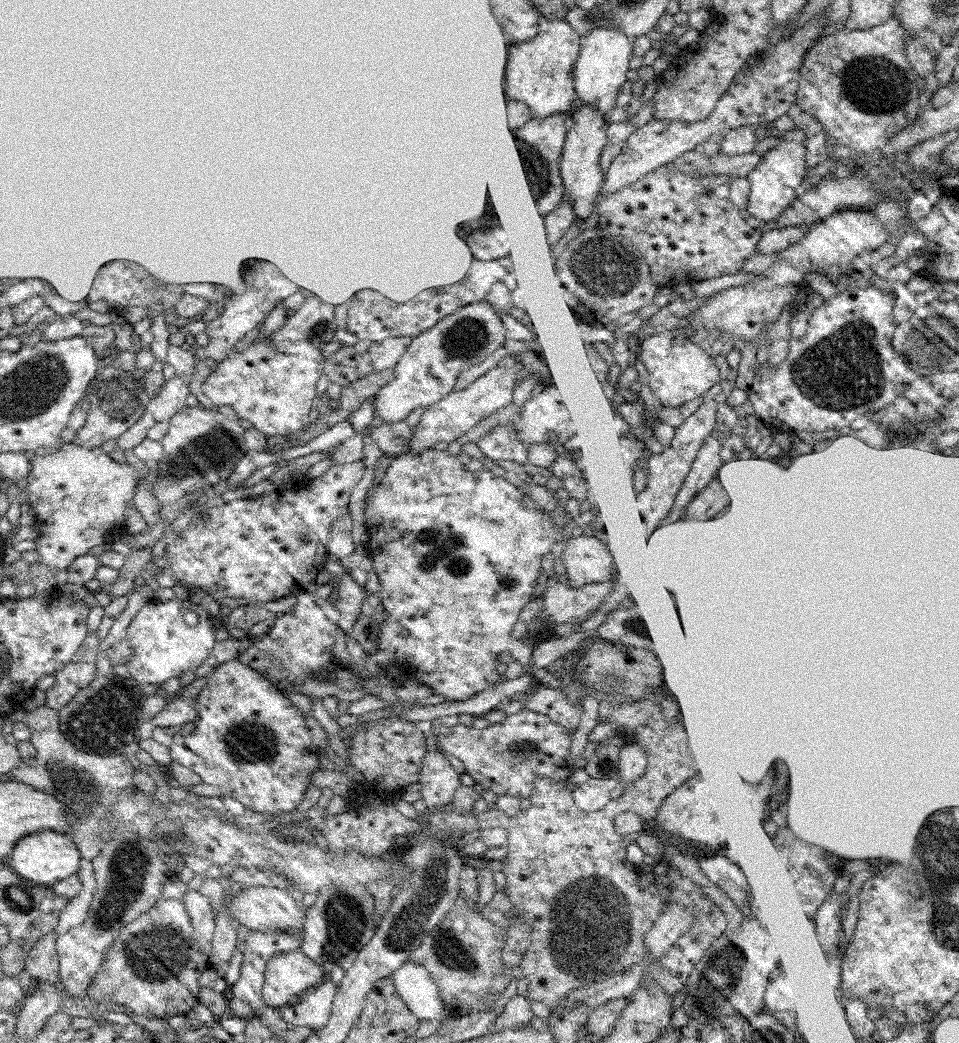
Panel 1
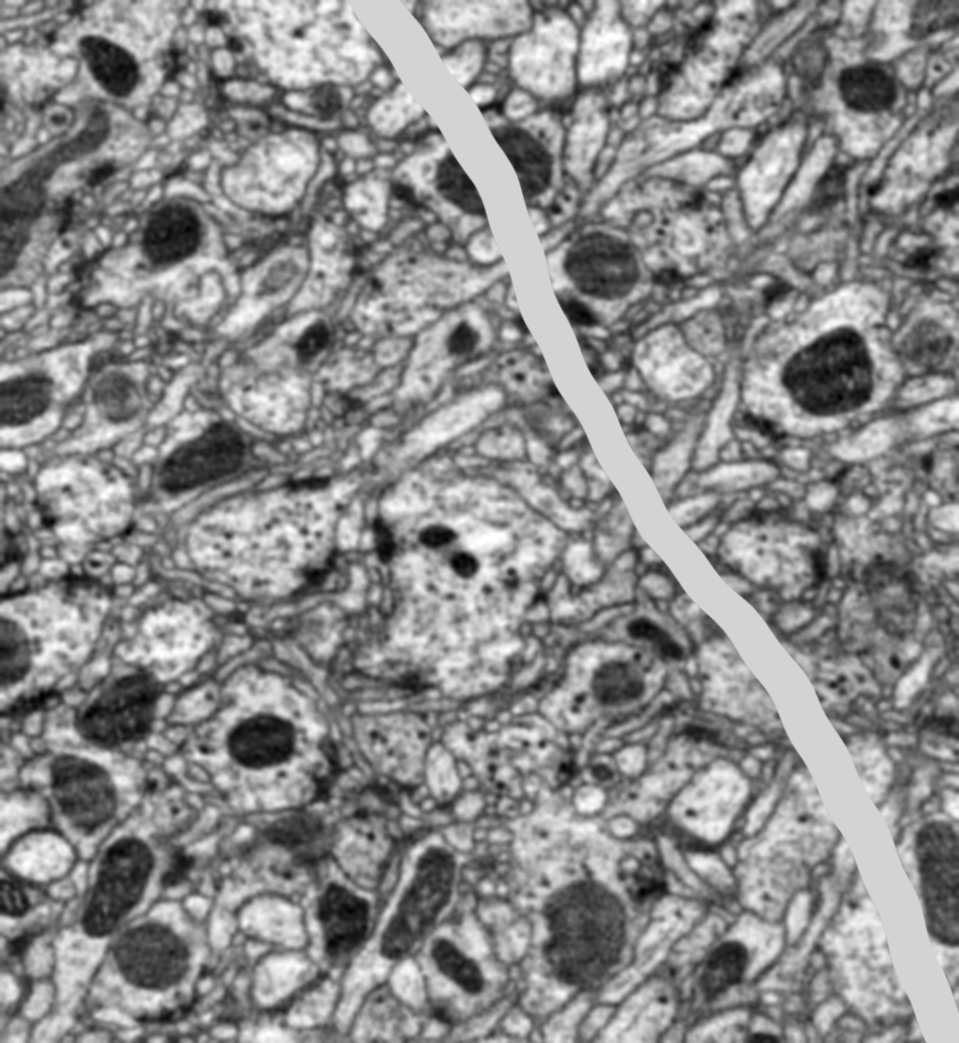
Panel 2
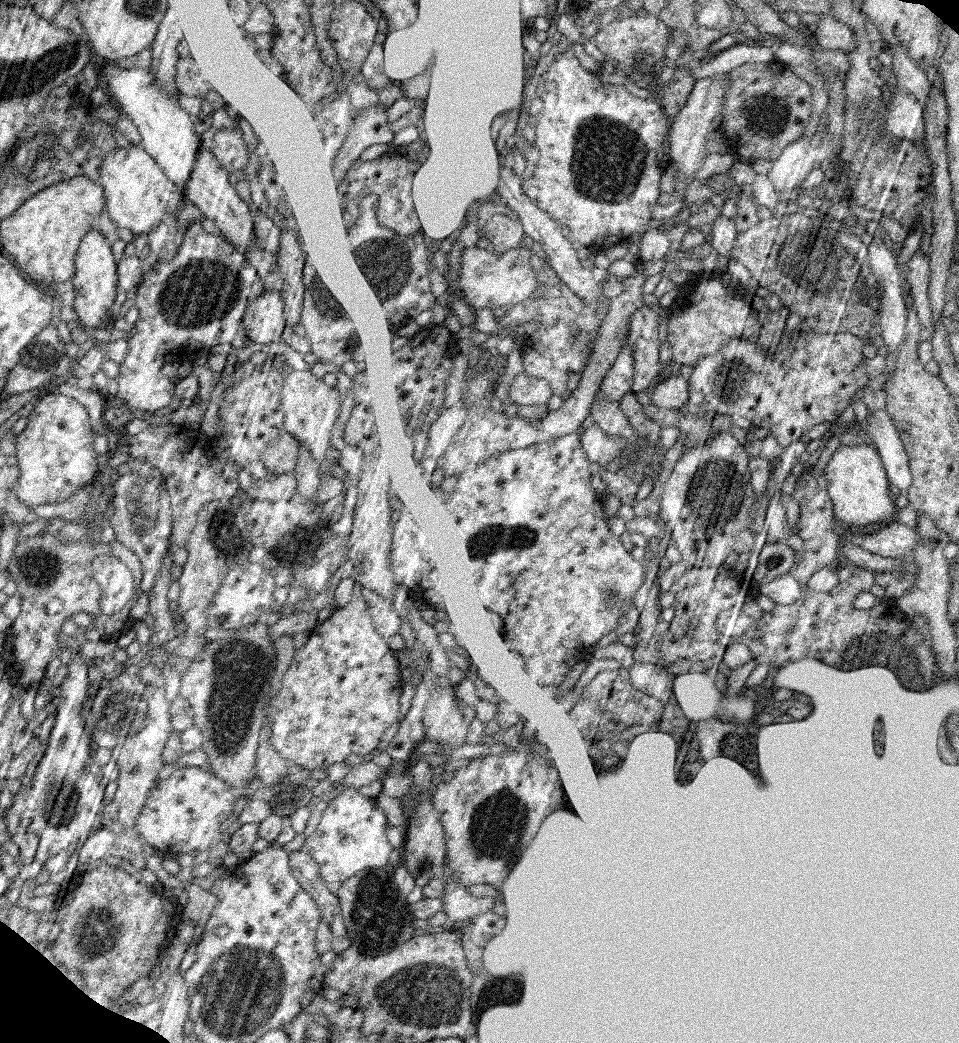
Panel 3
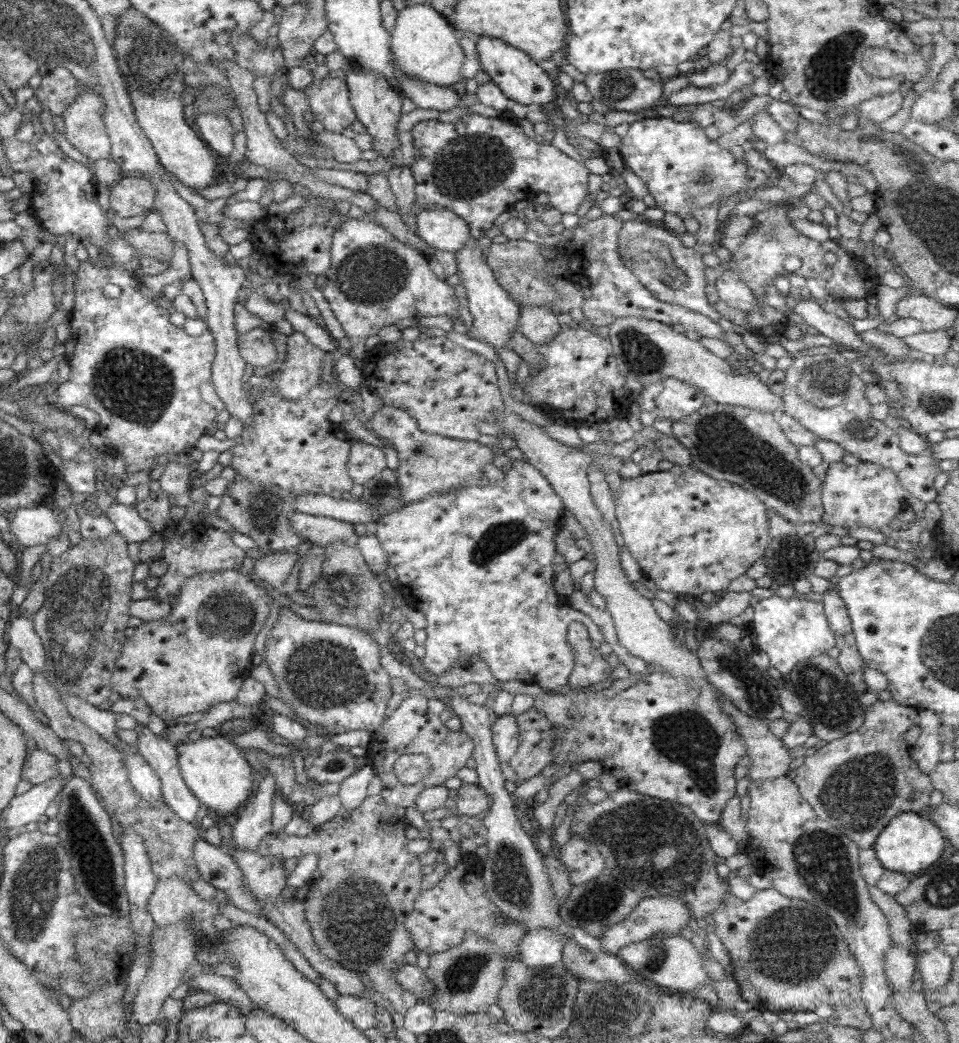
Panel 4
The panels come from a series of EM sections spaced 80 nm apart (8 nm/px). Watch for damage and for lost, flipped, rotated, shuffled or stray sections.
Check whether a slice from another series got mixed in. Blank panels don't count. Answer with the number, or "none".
none

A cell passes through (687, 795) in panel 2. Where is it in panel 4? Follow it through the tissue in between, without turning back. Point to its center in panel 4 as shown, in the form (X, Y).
(215, 769)

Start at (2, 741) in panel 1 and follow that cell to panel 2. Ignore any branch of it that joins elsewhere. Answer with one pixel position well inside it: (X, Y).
(6, 764)

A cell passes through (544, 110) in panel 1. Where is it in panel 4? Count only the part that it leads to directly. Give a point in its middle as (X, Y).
(425, 48)

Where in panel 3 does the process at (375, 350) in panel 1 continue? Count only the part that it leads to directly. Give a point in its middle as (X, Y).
(282, 455)

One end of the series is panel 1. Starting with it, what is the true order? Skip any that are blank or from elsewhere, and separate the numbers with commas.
1, 2, 3, 4

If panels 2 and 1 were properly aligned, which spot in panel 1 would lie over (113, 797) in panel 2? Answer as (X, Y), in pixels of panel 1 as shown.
(109, 797)

